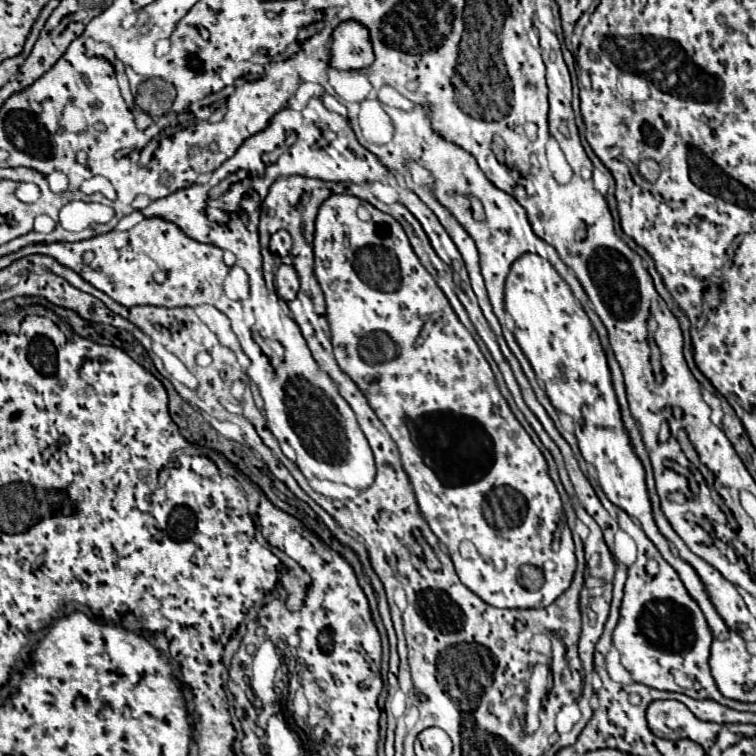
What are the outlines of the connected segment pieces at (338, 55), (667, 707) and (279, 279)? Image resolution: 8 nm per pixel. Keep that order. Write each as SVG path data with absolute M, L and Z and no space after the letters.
M357 21L341 23L333 31L331 41L331 67L339 71L353 71L373 63L373 49L369 45L369 33Z
M653 701L647 707L647 725L661 739L691 739L699 745L713 745L723 727L697 719L679 701Z
M279 265L275 275L275 289L279 299L293 301L300 289L299 277L291 265Z

